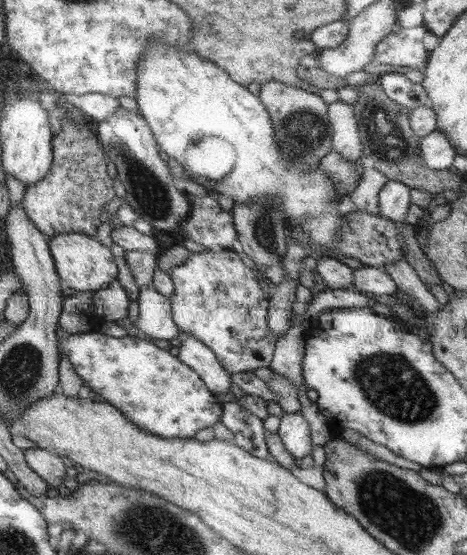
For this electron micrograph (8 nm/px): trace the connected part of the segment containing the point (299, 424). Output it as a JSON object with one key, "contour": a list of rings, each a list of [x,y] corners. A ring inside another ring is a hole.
{"contour":[[[300,412],[287,413],[280,418],[276,431],[281,437],[286,450],[297,460],[307,457],[312,452],[311,429],[308,421]]]}

